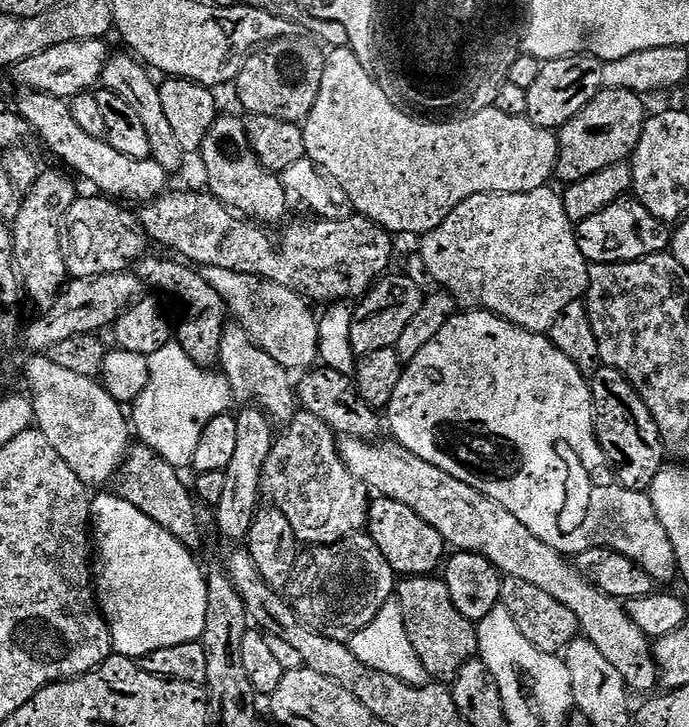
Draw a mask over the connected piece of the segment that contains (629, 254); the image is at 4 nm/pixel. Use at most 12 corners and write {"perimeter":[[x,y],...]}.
{"perimeter":[[635,198],[575,225],[594,264],[668,252],[670,228]]}

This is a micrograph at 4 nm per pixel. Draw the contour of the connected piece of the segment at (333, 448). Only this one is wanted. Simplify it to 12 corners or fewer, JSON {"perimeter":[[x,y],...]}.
{"perimeter":[[297,411],[264,463],[304,546],[368,522],[368,488],[337,433]]}

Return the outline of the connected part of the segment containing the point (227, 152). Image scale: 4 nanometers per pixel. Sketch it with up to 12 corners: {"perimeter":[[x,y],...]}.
{"perimeter":[[217,115],[198,159],[207,191],[264,226],[284,181],[258,162],[243,119]]}

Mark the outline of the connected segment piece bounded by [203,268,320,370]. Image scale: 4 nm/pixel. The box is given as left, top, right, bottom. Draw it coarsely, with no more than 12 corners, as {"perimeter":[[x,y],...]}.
{"perimeter":[[204,268],[227,315],[274,362],[320,356],[309,301],[286,286]]}

